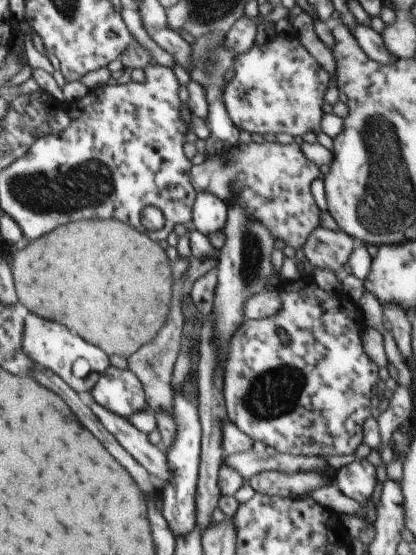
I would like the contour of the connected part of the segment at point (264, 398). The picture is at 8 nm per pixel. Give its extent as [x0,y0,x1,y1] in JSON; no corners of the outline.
[224,277,381,456]

